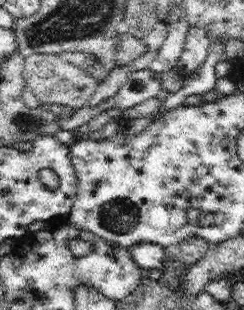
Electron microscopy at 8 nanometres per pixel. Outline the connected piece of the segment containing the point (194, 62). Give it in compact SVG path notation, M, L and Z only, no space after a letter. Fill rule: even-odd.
M199 24L190 25L177 67L180 74L186 76L188 73L195 73L207 60L210 44L211 38L203 26Z

